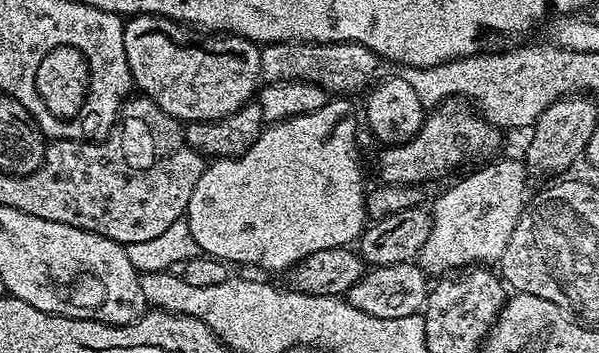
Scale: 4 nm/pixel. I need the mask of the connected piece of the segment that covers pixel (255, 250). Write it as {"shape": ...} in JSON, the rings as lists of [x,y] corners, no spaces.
{"shape":[[[329,99],[318,111],[310,111],[310,115],[288,117],[285,121],[269,124],[260,138],[250,147],[250,151],[241,157],[224,157],[216,159],[205,168],[202,179],[198,179],[198,187],[194,187],[194,195],[190,195],[190,203],[186,220],[190,227],[190,235],[194,235],[194,243],[198,243],[201,254],[216,257],[225,263],[236,265],[253,265],[256,269],[281,269],[287,271],[302,259],[314,255],[316,251],[326,251],[330,247],[348,247],[359,242],[370,218],[364,202],[364,169],[360,166],[360,149],[356,146],[356,113],[348,99]]]}

